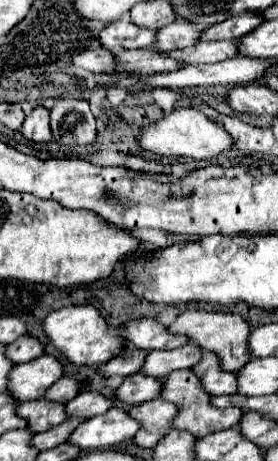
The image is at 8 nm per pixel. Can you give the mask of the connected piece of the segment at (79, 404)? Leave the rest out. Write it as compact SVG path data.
M79 392L71 402L65 404L69 416L79 416L79 418L91 418L91 416L99 416L105 414L113 402L109 398L105 398L99 392Z

